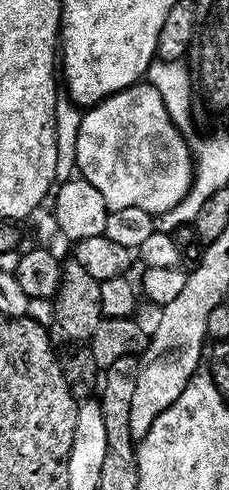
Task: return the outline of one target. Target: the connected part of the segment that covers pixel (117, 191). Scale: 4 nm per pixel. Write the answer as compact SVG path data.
M139 82L107 100L99 101L83 115L72 155L78 159L81 179L96 186L96 190L100 190L102 197L111 205L118 208L146 208L149 200L155 199L153 211L162 214L186 199L188 184L182 179L186 175L189 177L192 172L192 148L186 142L187 137L170 120L164 100L157 90L150 83Z

